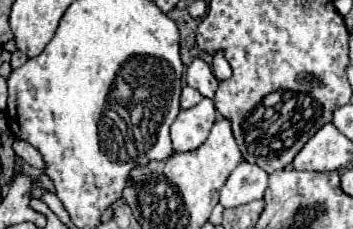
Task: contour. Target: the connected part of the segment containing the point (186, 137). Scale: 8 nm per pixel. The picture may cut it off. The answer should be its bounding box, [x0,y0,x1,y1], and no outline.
[170,98,216,152]

